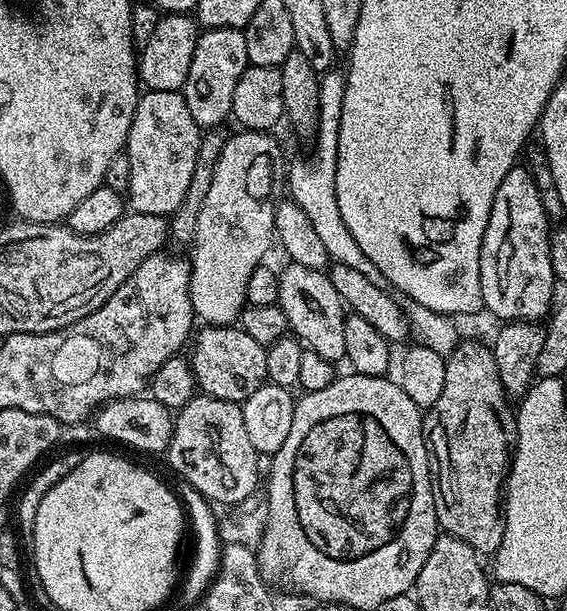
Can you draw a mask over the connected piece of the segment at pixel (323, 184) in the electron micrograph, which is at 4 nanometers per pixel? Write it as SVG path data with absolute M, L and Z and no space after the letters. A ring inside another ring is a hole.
M333 69L320 75L318 89L318 125L314 132L316 144L312 147L309 159L296 159L288 171L288 191L291 202L295 203L310 219L311 225L318 233L318 238L326 247L332 263L345 263L358 273L375 276L374 264L358 249L354 237L350 237L350 229L346 229L346 221L342 221L342 213L338 213L336 200L336 166L338 165L338 133L342 121L342 101L346 97L347 74L343 70Z

